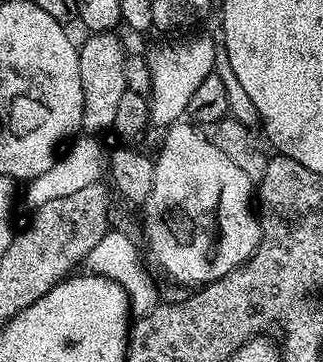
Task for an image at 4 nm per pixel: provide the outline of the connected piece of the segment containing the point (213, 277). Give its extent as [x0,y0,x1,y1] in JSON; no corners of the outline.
[143,121,261,289]

